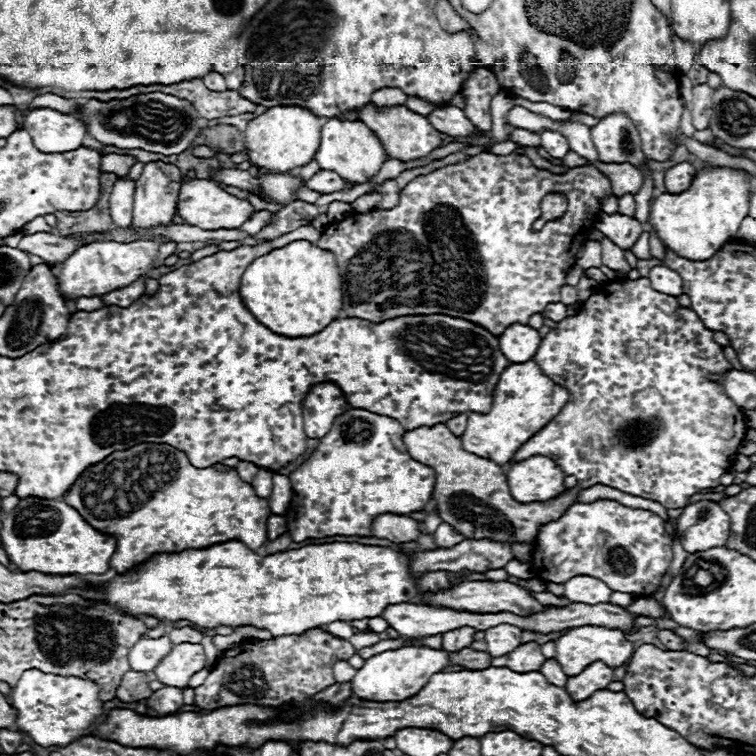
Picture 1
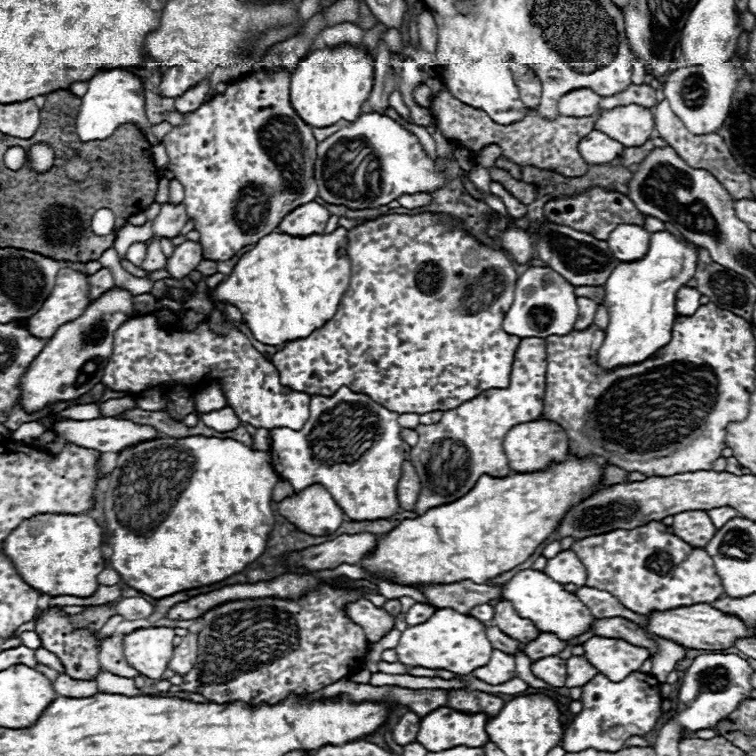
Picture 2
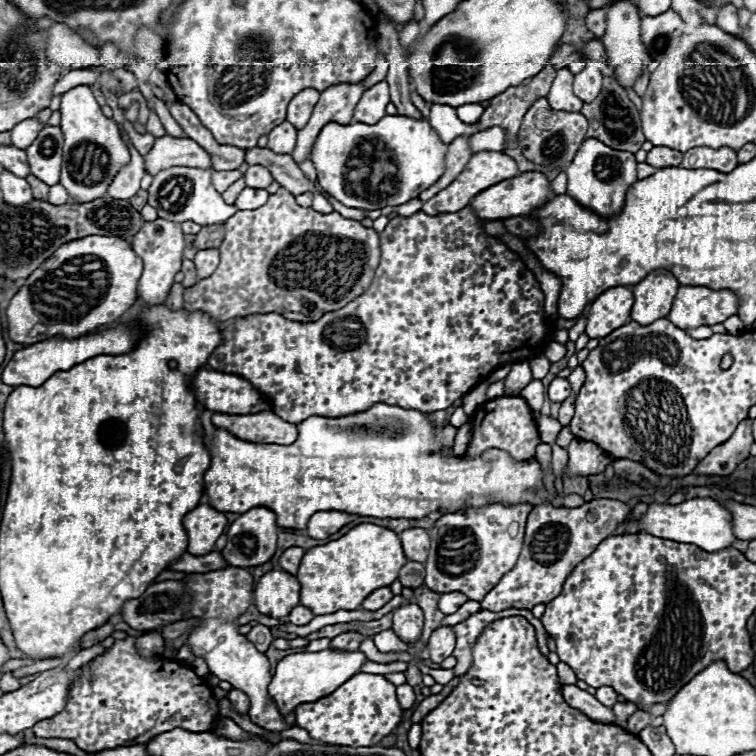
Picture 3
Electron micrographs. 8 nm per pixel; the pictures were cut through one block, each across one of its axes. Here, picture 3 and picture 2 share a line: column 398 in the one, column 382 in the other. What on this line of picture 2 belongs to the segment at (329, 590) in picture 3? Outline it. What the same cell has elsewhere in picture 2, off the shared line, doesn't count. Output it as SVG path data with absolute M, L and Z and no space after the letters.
M568 452L562 462L552 462L544 470L514 472L504 478L484 474L462 500L432 508L414 520L400 522L392 532L384 534L376 550L364 558L360 566L374 572L386 572L388 576L394 574L400 584L430 584L430 580L434 580L434 584L450 584L454 580L474 580L476 584L484 584L488 578L508 572L532 556L536 548L556 532L566 512L600 488L602 466L604 464L600 464L596 456L578 458Z

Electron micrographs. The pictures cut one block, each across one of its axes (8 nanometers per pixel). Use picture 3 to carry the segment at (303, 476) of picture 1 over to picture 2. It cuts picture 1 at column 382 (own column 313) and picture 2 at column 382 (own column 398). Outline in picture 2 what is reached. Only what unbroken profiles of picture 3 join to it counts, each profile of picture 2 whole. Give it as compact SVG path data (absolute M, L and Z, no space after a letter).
M340 388L334 396L312 396L310 418L302 430L274 428L270 436L274 470L292 484L294 492L320 482L344 514L356 522L390 518L396 514L396 484L402 474L400 466L406 460L396 412L374 404L366 394Z

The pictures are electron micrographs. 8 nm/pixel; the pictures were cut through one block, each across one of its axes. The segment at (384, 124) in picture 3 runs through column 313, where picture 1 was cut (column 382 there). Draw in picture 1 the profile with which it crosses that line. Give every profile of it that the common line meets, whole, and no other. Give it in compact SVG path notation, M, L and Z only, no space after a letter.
M330 118L320 130L320 148L314 154L314 160L320 164L322 170L334 170L340 178L350 184L360 184L372 178L382 162L386 160L386 152L374 132L360 120L338 120Z

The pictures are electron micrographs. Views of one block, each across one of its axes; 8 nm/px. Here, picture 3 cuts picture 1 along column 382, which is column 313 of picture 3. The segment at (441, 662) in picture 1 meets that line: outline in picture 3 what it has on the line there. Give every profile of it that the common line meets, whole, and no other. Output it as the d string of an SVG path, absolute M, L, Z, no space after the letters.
M320 650L320 652L300 652L300 654L290 654L282 658L276 666L276 672L272 676L272 682L268 686L268 696L276 702L280 712L286 716L292 712L298 704L306 700L320 700L322 696L328 696L334 692L334 688L342 686L350 676L358 674L360 668L366 662L366 654L360 650Z

